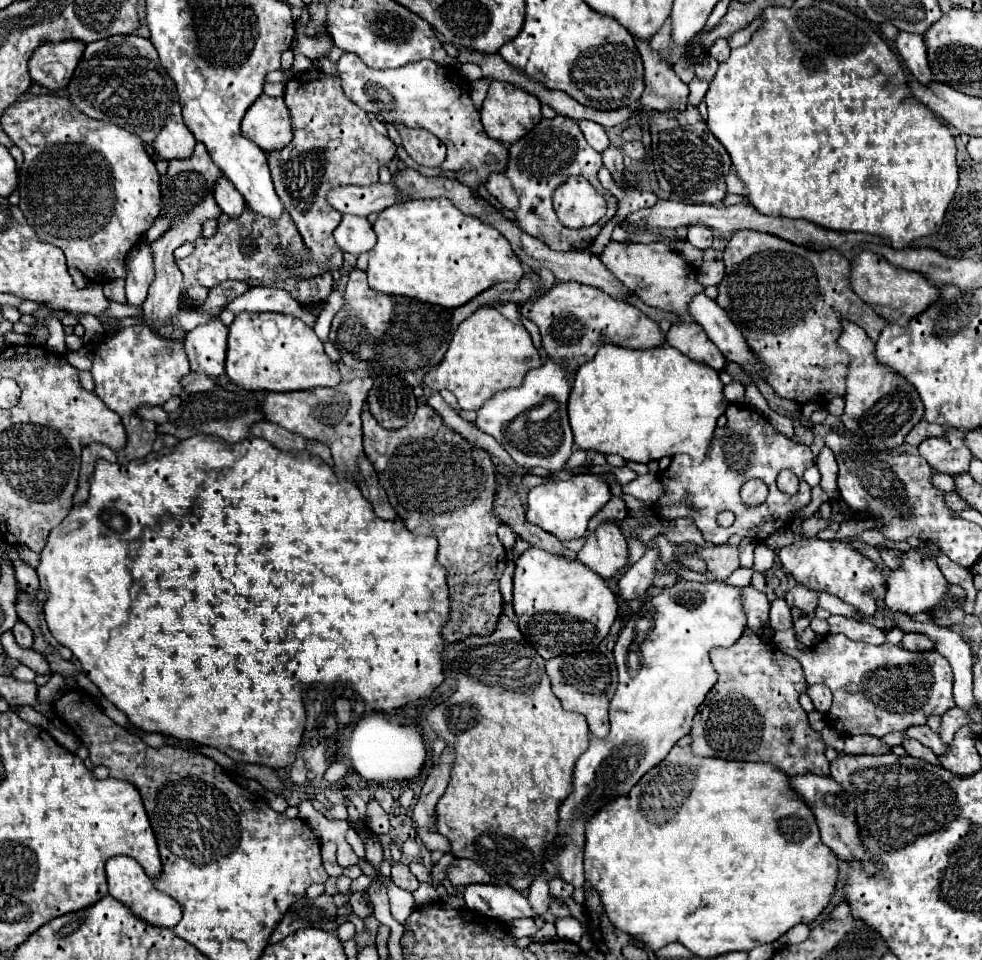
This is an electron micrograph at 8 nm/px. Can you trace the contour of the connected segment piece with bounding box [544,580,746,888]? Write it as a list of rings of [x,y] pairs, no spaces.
[[[680,580],[662,594],[646,600],[636,614],[630,616],[614,646],[618,666],[618,688],[610,702],[610,734],[604,740],[592,738],[588,750],[576,760],[572,772],[572,792],[558,806],[558,834],[554,842],[546,844],[546,858],[556,866],[558,876],[574,888],[584,886],[582,852],[586,840],[586,822],[612,800],[628,794],[638,780],[656,764],[660,764],[676,740],[690,732],[692,718],[704,702],[708,690],[716,684],[716,672],[708,658],[714,646],[732,646],[746,628],[738,588],[726,582],[686,582]]]

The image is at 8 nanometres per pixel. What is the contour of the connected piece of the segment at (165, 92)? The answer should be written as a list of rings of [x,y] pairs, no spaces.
[[[116,34],[90,42],[76,66],[68,90],[80,112],[138,134],[148,152],[156,158],[174,160],[192,156],[196,138],[182,122],[174,82],[162,68],[156,48],[150,40],[134,34]]]

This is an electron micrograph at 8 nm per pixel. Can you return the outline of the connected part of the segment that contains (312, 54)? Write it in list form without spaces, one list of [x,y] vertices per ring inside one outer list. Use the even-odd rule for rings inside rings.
[[[326,32],[322,36],[316,36],[316,38],[310,38],[310,36],[304,36],[304,34],[296,34],[296,40],[292,42],[292,50],[308,56],[310,60],[326,56],[330,46],[332,46],[332,40],[330,40],[330,36]]]

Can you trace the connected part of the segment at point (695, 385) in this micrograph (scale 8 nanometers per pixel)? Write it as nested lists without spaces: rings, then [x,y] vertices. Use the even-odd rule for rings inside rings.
[[[604,344],[590,362],[576,370],[572,380],[568,418],[574,444],[582,450],[618,454],[630,462],[650,462],[674,454],[688,454],[694,458],[694,462],[702,462],[716,428],[716,420],[728,406],[722,396],[722,386],[724,384],[720,382],[716,370],[690,360],[672,346],[628,350],[616,344]]]

